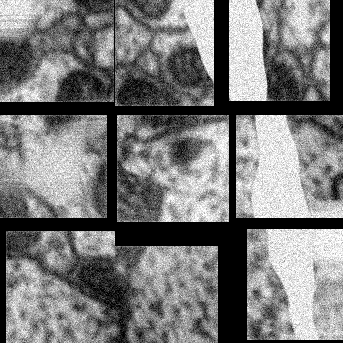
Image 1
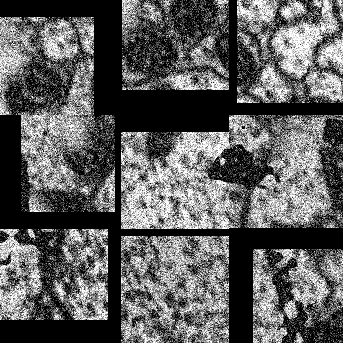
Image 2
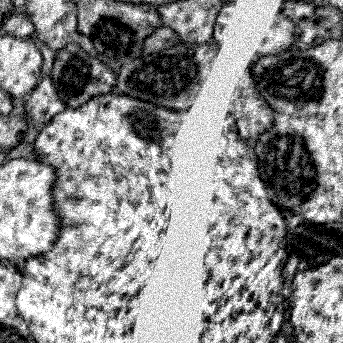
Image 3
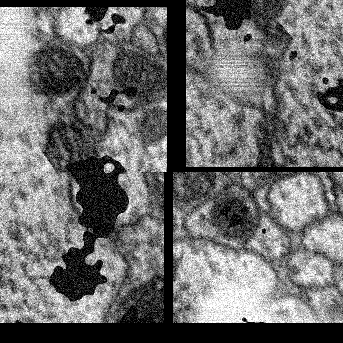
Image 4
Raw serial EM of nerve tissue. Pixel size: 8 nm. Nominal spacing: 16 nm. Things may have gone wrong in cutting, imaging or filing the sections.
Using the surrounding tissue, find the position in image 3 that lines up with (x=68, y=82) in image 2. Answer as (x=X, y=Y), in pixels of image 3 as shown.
(x=253, y=74)

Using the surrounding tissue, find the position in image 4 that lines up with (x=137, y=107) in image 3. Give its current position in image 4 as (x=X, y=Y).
(x=158, y=107)

